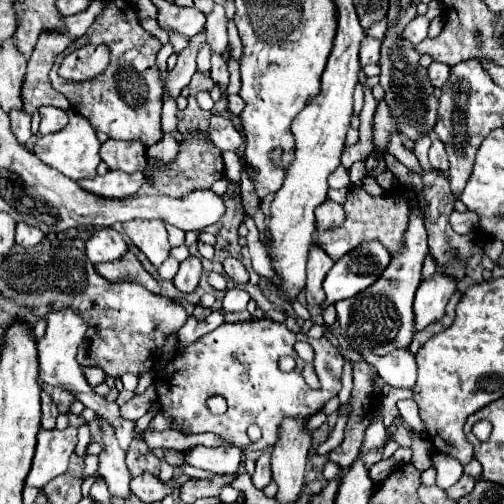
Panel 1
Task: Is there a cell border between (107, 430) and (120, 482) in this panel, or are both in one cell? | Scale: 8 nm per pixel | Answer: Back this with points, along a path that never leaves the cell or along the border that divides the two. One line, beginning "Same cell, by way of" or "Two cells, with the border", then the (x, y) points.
Same cell, by way of (116, 476)

